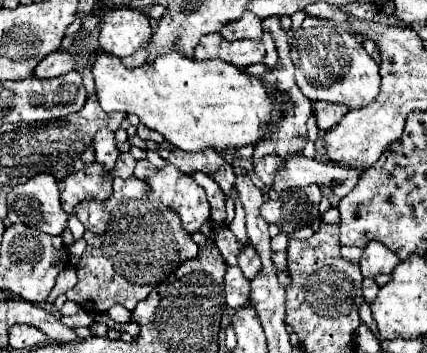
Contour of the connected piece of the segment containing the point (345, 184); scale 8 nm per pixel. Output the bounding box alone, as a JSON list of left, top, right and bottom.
[272,155,362,197]

